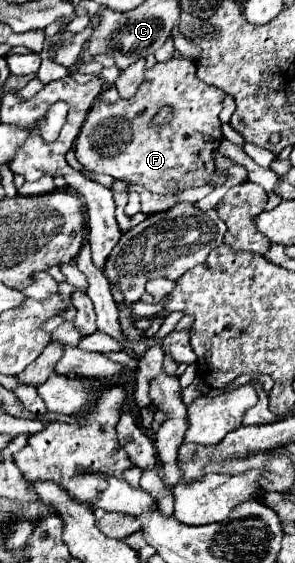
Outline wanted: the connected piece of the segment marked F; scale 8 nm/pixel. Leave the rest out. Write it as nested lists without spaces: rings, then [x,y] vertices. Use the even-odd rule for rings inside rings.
[[[169,59],[163,63],[155,63],[155,67],[145,71],[145,81],[139,91],[131,99],[121,99],[115,87],[107,87],[93,103],[87,113],[87,119],[81,127],[81,133],[75,141],[77,161],[91,173],[107,173],[115,179],[131,181],[133,185],[141,185],[151,193],[167,193],[167,185],[175,181],[175,187],[201,187],[215,173],[215,151],[219,149],[221,121],[219,111],[223,109],[223,91],[215,89],[195,77],[195,63],[189,59]],[[167,105],[173,111],[169,123],[153,125],[153,117],[159,109]]]

